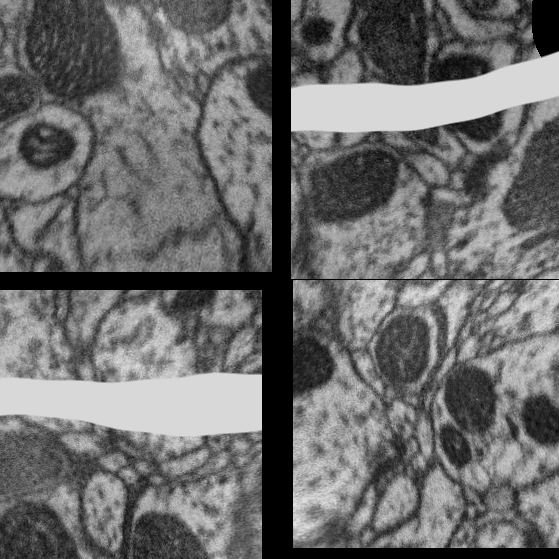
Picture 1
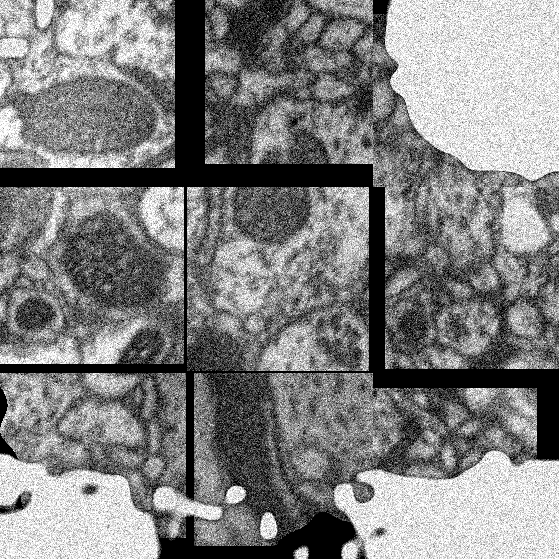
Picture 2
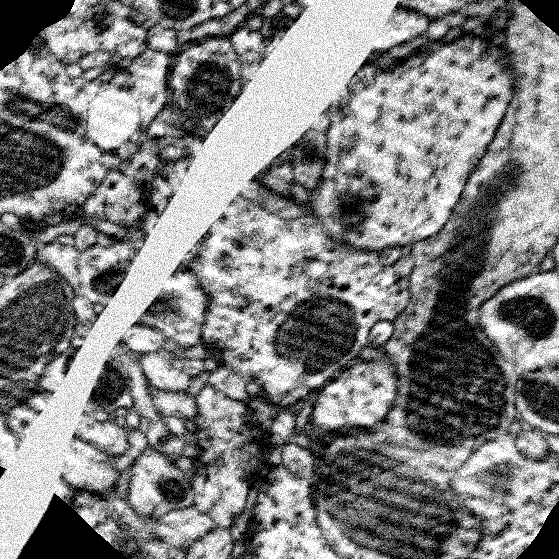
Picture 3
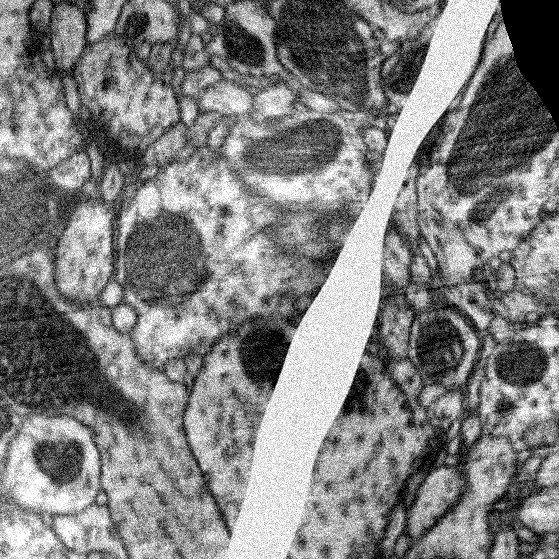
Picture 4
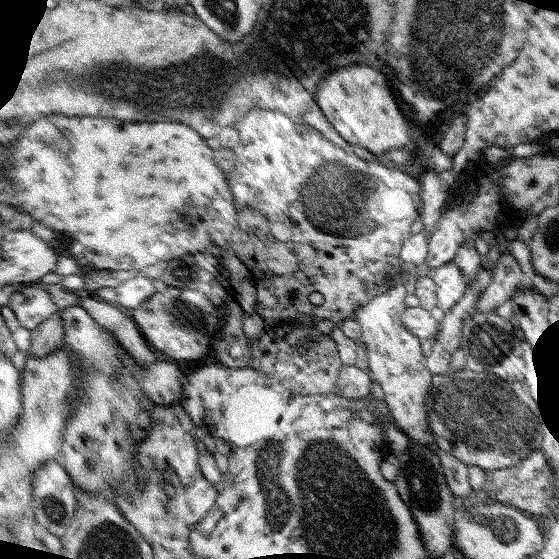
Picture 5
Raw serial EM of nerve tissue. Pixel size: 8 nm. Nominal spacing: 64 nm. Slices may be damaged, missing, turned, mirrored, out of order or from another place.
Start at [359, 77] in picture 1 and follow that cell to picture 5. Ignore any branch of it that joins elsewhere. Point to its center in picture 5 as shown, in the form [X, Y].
[417, 319]

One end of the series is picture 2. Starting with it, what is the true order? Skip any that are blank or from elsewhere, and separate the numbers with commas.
2, 5, 3, 4, 1

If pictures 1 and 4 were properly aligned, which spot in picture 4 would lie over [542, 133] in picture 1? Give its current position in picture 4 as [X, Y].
[494, 73]

